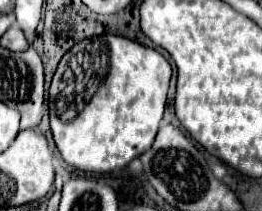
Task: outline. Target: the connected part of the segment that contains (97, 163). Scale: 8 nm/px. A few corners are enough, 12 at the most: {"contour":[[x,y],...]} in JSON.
{"contour":[[102,34],[50,86],[66,164],[112,172],[154,142],[172,68]]}

